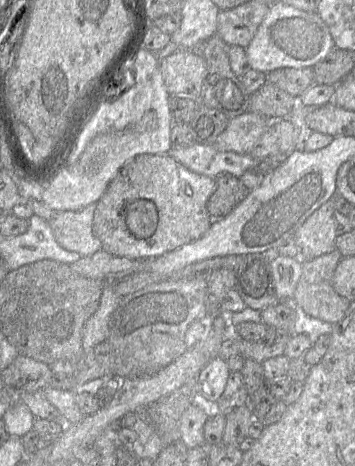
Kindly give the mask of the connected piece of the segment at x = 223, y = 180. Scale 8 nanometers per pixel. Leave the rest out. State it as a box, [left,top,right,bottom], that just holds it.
[206,174,248,220]

